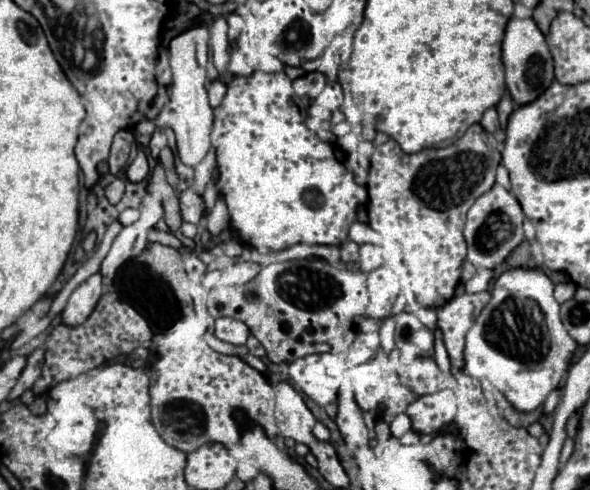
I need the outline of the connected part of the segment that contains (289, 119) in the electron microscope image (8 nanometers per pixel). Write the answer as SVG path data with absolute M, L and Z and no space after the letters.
M254 70L250 76L232 76L218 108L214 108L212 148L216 150L216 190L226 200L230 224L242 242L258 240L278 252L292 244L334 244L348 238L348 226L356 220L356 206L366 202L366 188L354 182L352 172L336 156L332 144L322 142L308 126L306 114L294 102L292 80L286 72L266 74Z

